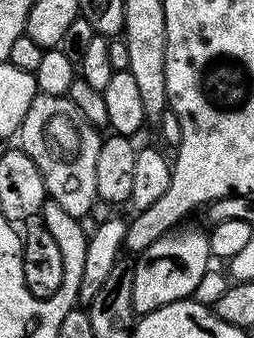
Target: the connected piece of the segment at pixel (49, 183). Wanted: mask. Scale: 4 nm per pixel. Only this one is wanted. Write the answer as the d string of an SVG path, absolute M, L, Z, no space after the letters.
M39 92L38 96L32 99L32 107L28 107L28 115L24 115L21 137L20 148L28 155L28 159L32 159L32 163L36 163L36 167L40 167L40 175L44 175L47 198L64 211L68 211L68 215L85 218L85 213L89 214L98 201L96 159L100 156L103 134L84 117L79 107L76 107L68 96L57 97Z

